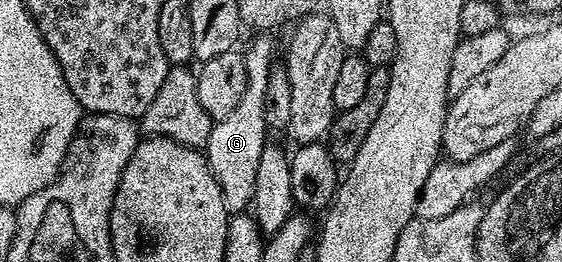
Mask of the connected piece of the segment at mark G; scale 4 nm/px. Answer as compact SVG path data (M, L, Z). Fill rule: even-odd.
M260 36L249 50L243 51L246 68L246 92L242 100L238 100L238 108L230 112L230 116L219 119L213 125L206 157L218 184L222 188L222 196L226 200L229 215L245 213L252 205L254 196L254 180L258 176L258 160L262 160L262 152L266 145L264 134L268 125L264 119L264 97L268 87L268 75L273 65L271 37Z

